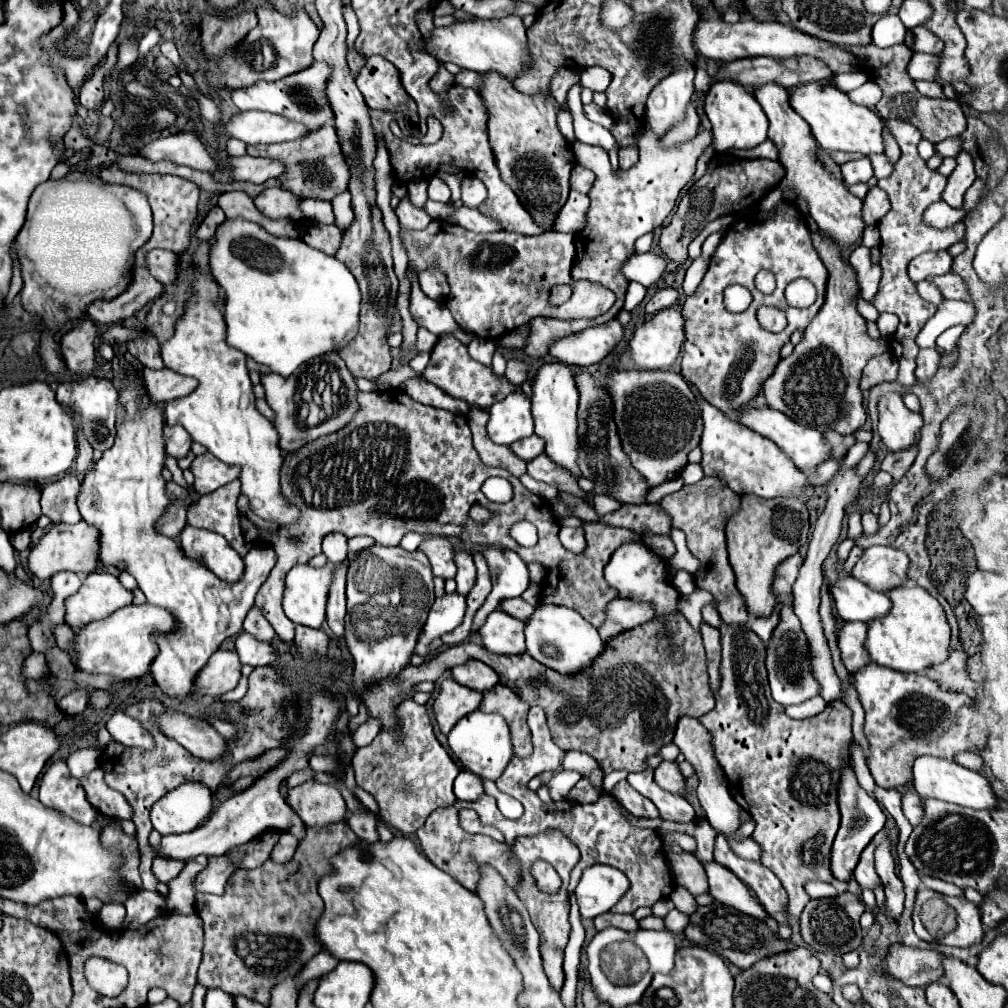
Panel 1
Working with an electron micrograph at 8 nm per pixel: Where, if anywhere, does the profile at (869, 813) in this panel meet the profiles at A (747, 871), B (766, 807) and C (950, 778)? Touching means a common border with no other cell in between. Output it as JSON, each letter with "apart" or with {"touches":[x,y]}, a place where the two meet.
{"A":"apart","B":{"touches":[839,820]},"C":"apart"}

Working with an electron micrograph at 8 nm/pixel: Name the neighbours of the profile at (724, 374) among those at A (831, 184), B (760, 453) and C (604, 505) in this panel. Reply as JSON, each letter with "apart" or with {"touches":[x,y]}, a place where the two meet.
{"A":{"touches":[772,209]},"B":{"touches":[708,401]},"C":"apart"}

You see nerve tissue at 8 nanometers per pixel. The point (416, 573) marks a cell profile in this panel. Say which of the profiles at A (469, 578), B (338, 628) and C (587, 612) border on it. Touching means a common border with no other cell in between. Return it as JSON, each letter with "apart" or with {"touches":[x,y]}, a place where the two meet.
{"A":"apart","B":{"touches":[346,598]},"C":{"touches":[386,545]}}

